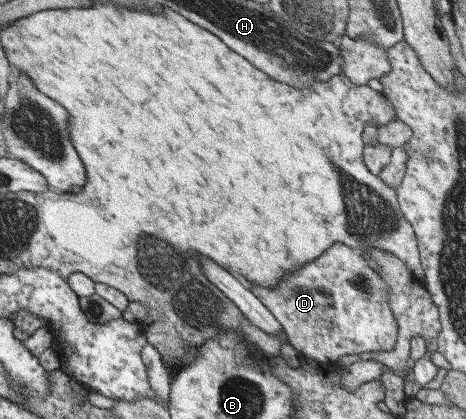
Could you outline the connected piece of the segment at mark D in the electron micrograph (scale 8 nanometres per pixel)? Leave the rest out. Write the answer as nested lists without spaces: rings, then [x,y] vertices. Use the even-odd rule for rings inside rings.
[[[341,243],[332,244],[318,258],[299,270],[284,276],[274,288],[249,284],[248,290],[272,313],[280,323],[290,344],[303,357],[318,362],[336,361],[344,355],[362,352],[388,352],[397,341],[397,321],[389,306],[389,289],[376,271],[372,271],[359,252]]]

